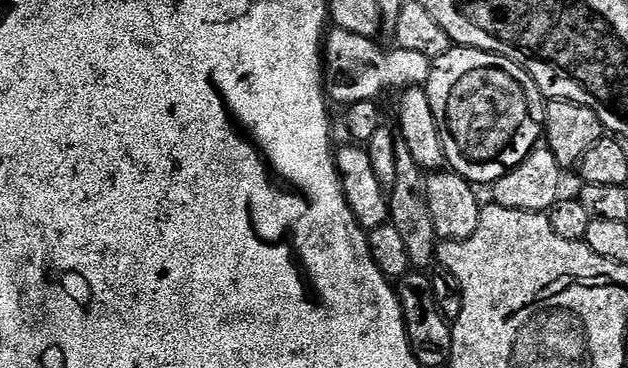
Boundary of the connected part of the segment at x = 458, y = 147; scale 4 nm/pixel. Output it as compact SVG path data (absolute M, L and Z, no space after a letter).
M463 47L447 49L431 62L426 88L430 107L434 107L438 131L442 135L447 168L472 182L473 186L491 186L492 182L518 167L518 163L525 161L532 150L541 144L546 98L522 66L502 55Z

